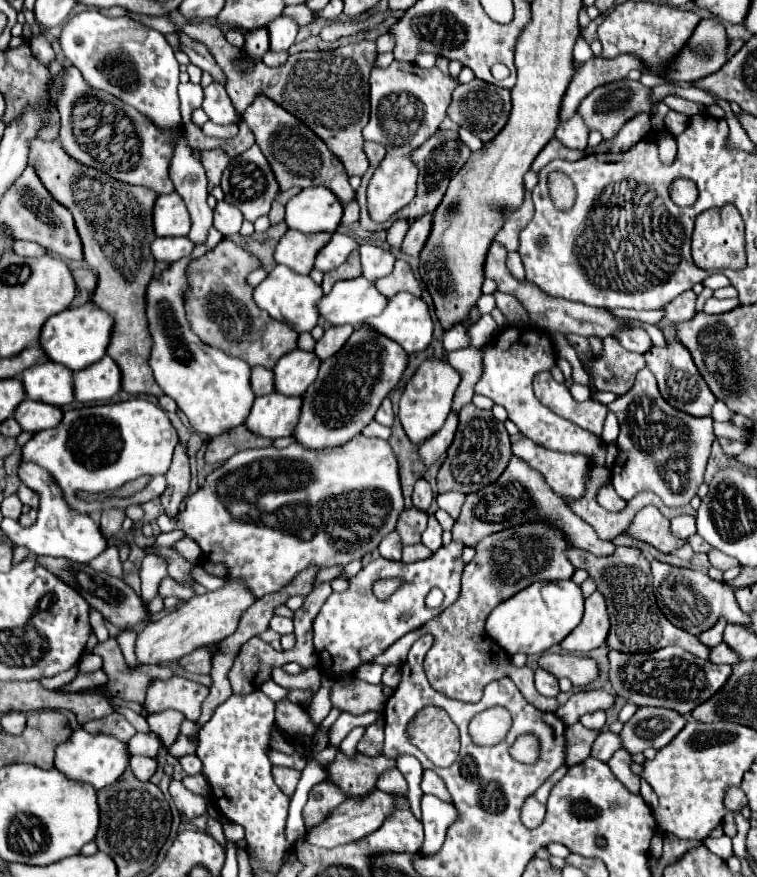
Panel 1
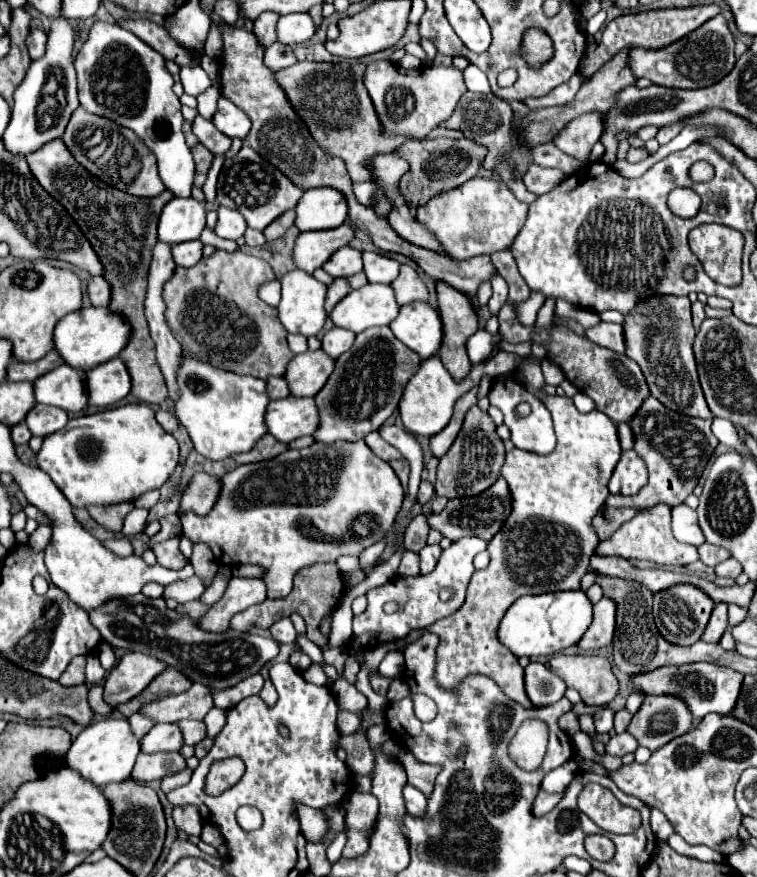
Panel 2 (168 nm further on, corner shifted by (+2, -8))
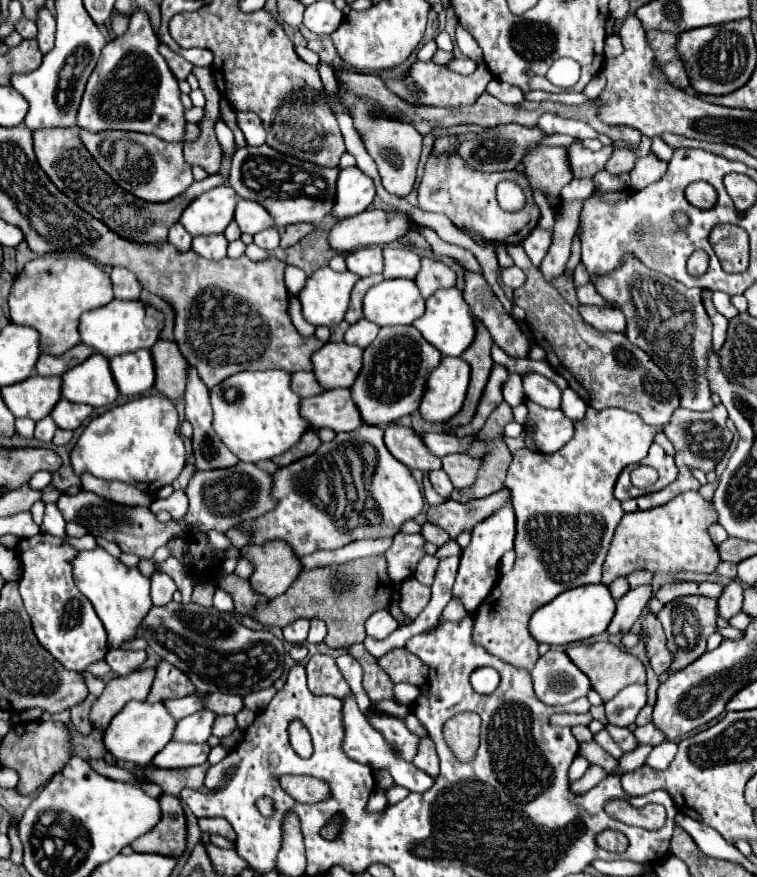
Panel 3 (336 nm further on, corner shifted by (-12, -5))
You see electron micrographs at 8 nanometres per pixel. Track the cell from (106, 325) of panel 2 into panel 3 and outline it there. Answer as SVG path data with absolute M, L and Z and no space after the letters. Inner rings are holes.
M114 299L104 307L86 311L80 317L82 343L94 347L98 353L102 353L108 359L116 357L116 355L138 351L138 349L150 349L156 343L162 327L164 327L162 313L156 311L154 307L146 307L140 301Z

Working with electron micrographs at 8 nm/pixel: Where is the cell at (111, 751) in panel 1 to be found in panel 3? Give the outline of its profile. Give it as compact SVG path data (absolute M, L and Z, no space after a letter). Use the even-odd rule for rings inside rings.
M146 701L142 703L128 703L106 727L102 735L104 749L118 761L136 765L136 767L146 767L152 757L164 749L164 745L172 739L176 721L170 719L170 713L164 709L162 703L148 705Z

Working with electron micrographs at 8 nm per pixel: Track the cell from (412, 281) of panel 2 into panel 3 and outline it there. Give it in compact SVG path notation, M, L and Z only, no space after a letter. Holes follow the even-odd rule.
M422 259L422 267L416 275L416 285L420 289L420 295L424 299L428 299L432 293L436 293L438 289L450 289L454 287L456 283L456 273L446 267L444 263L440 261L434 261L434 259Z

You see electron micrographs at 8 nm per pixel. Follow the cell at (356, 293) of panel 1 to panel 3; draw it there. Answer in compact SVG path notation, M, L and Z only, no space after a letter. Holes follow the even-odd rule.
M392 279L374 285L364 297L364 317L380 327L410 325L424 311L424 299L412 279Z

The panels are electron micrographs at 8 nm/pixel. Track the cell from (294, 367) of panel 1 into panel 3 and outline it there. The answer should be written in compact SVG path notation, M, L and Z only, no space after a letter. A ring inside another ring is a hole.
M326 343L312 355L312 371L322 389L350 387L362 367L362 349L348 343Z

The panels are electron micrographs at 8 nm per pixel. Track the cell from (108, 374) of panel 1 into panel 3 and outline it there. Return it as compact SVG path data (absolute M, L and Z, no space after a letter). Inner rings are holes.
M134 351L110 359L110 369L120 395L140 395L154 385L154 367L150 351Z

